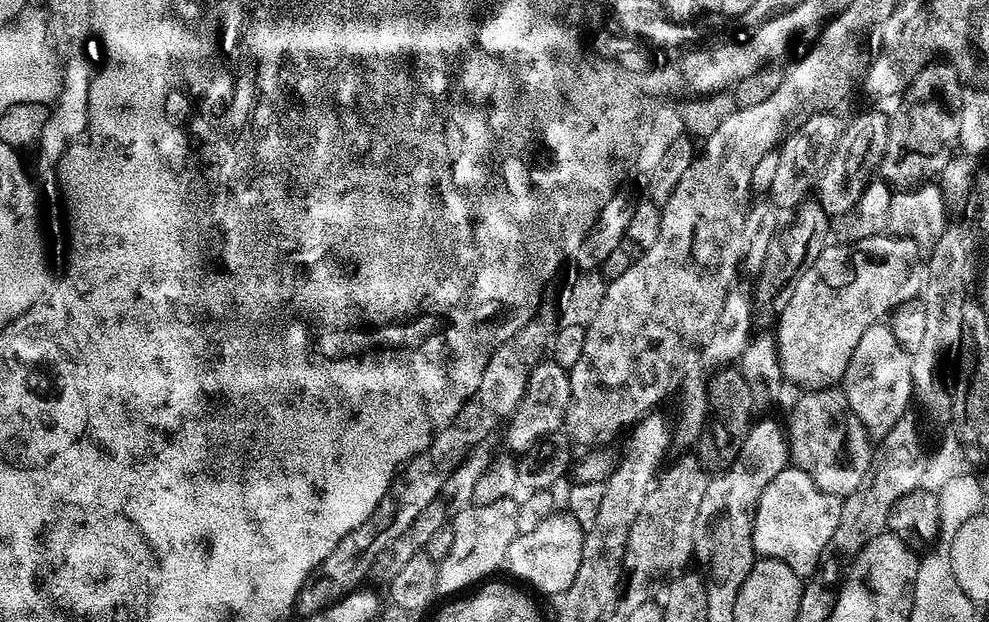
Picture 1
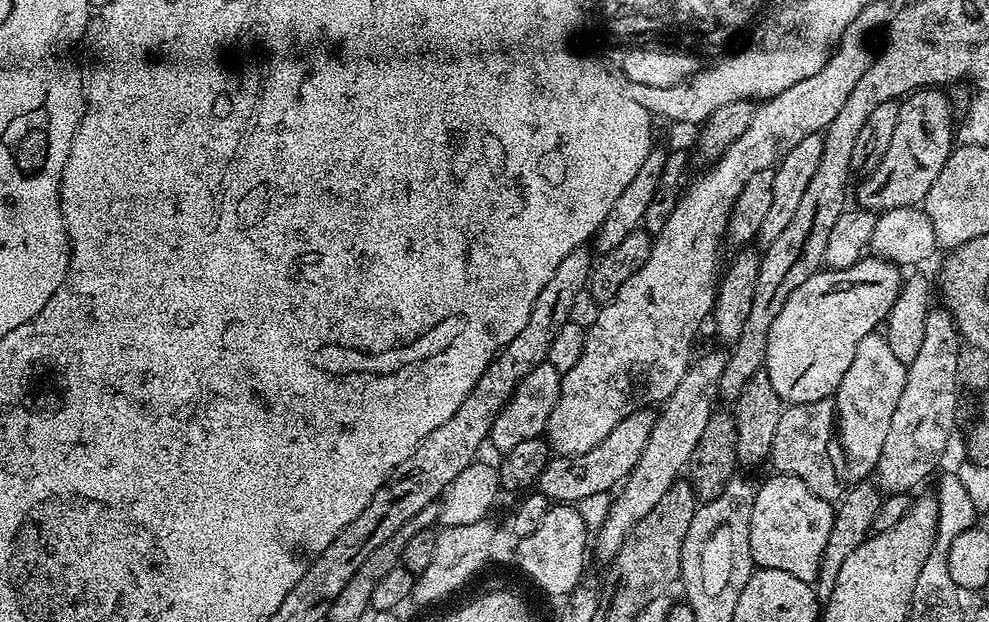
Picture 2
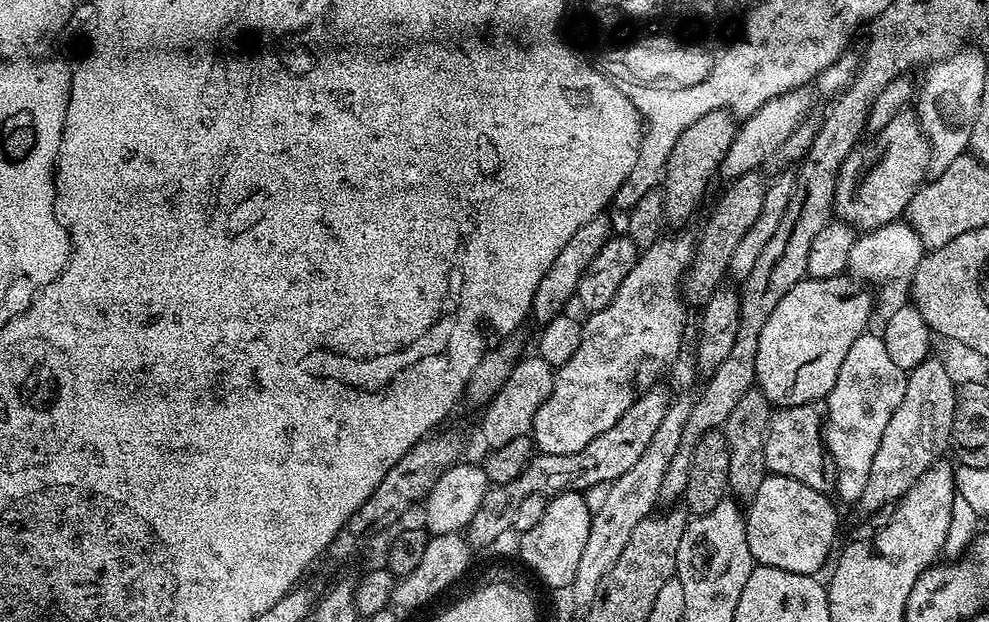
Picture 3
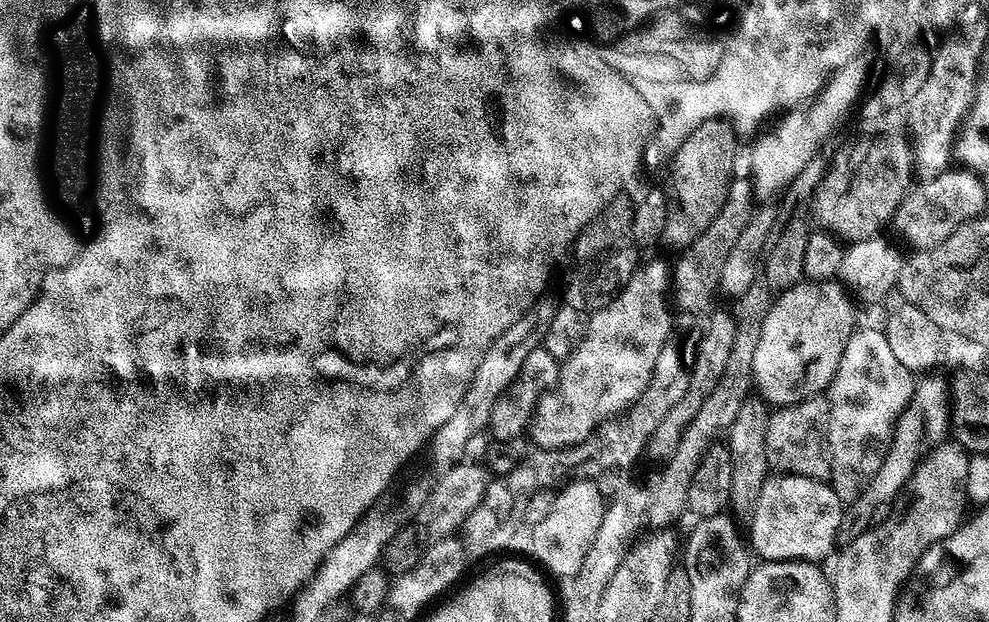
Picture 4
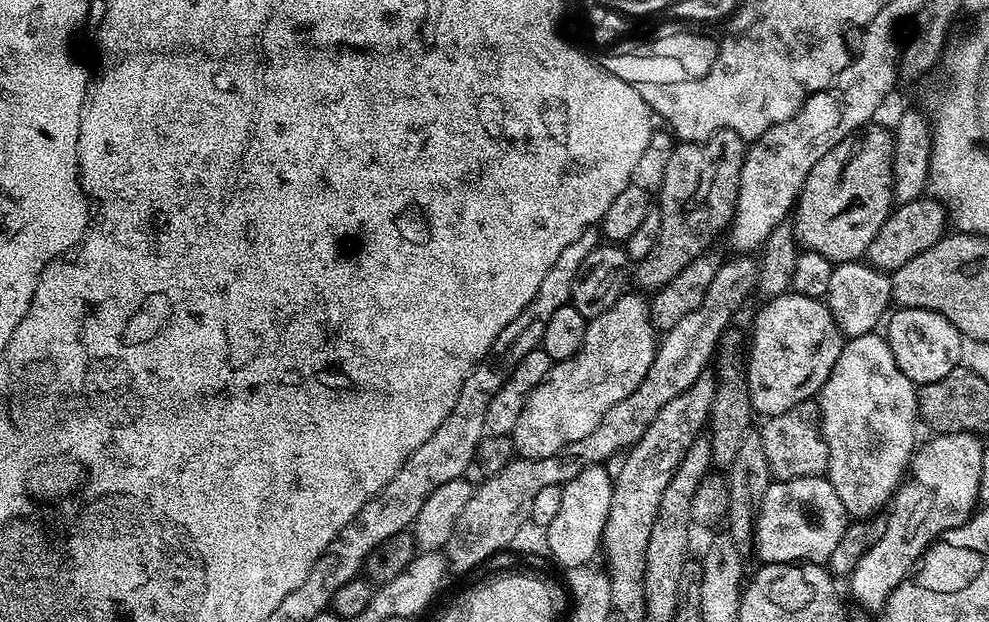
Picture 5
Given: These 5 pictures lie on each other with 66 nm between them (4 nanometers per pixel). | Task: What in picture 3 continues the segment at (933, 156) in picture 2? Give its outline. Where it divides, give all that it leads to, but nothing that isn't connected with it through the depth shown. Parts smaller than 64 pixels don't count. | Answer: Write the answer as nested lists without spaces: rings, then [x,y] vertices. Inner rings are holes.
[[[915,115],[895,116],[884,127],[882,139],[884,139],[884,149],[881,150],[876,165],[869,172],[864,172],[864,160],[860,154],[853,154],[844,159],[844,165],[840,167],[836,177],[835,215],[849,228],[857,229],[861,233],[897,223],[907,213],[908,203],[929,175],[928,140]]]

